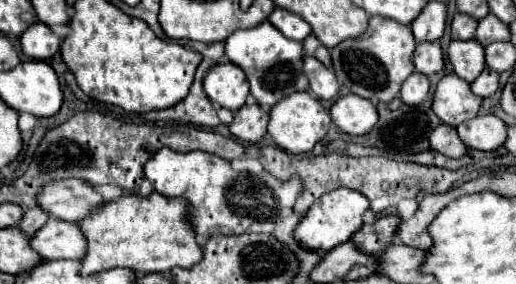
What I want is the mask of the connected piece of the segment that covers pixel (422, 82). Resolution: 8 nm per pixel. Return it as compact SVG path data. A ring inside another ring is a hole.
M413 72L401 86L401 100L409 106L417 106L429 94L429 78L421 72Z

